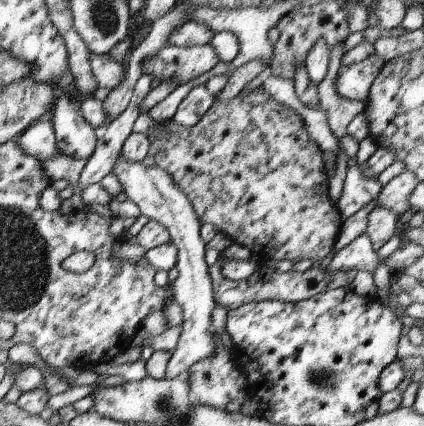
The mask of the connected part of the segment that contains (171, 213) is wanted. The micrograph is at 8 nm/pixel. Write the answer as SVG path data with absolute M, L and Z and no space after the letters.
M117 158L113 164L111 174L121 182L123 194L127 200L131 200L141 216L147 216L149 220L161 222L171 238L171 244L177 248L177 262L175 262L175 272L171 278L171 298L179 302L183 308L183 324L181 324L181 334L177 340L177 350L171 354L167 370L165 370L165 380L173 380L179 374L185 374L195 362L201 362L209 356L213 356L215 350L215 340L213 340L213 324L211 324L211 310L215 306L215 294L213 294L213 282L209 276L209 266L205 262L205 246L199 238L199 218L187 200L187 196L181 192L181 188L173 182L169 172L159 170L157 166L147 168L141 162L127 162L123 158Z

